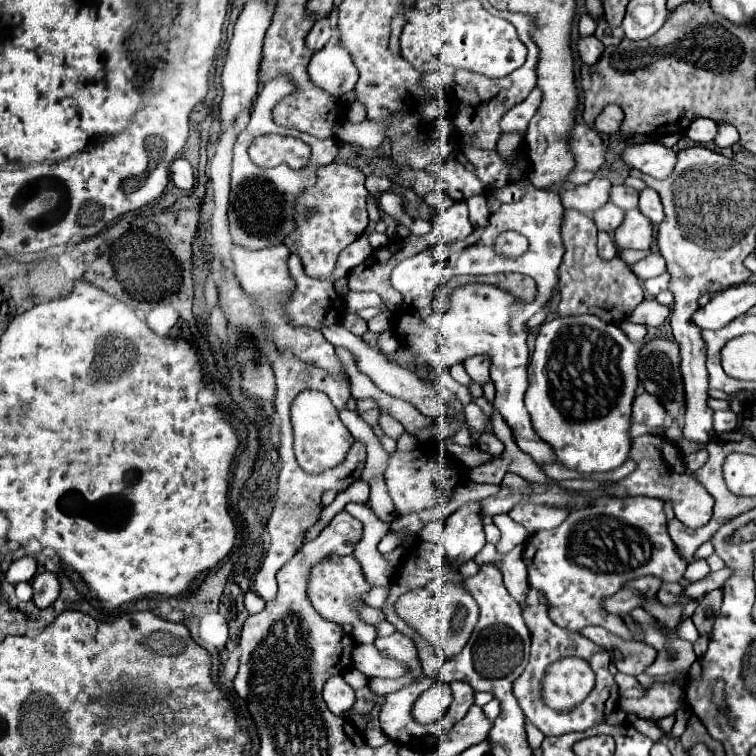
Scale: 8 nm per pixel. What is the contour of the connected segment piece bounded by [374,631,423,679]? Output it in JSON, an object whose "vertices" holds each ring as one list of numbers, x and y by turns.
{"vertices":[[379,631,377,635,377,644,376,639,374,645,377,649,393,657,397,657,397,661,403,661,407,663,413,671,417,671,417,679,423,675,423,671,419,671,419,657,415,655,415,641,405,637,403,633,393,633,393,635,385,635,385,637,379,637]]}

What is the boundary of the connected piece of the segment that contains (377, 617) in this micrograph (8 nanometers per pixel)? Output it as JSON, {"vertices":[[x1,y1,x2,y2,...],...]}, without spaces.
{"vertices":[[363,607,361,609,361,615,363,615,363,619,367,621,367,623,381,623,381,621,385,621,385,615,383,615,383,611,381,609,373,609,373,607]]}

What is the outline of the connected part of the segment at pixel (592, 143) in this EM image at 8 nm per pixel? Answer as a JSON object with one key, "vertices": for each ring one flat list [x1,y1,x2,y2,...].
{"vertices":[[579,125,573,131,575,133,571,133,571,149,577,165,569,179,575,185,585,185,595,179,597,171,605,165,605,143,601,135,587,125]]}

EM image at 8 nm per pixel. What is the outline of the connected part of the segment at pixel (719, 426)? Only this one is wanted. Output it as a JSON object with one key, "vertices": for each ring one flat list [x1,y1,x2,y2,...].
{"vertices":[[715,411,715,431,729,431,737,427,737,415,733,411]]}

